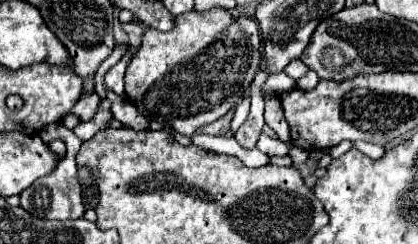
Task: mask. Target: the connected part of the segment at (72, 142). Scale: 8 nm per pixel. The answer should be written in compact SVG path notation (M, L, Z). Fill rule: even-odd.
M55 122L47 128L43 128L43 140L63 140L67 146L67 154L59 160L59 164L55 166L57 170L35 180L35 184L31 184L27 190L23 190L21 194L21 206L39 216L39 218L49 218L49 220L67 220L67 218L81 218L85 212L85 206L81 202L81 186L77 180L77 164L75 164L75 154L81 146L81 140L73 134L73 130L65 128L63 122Z

